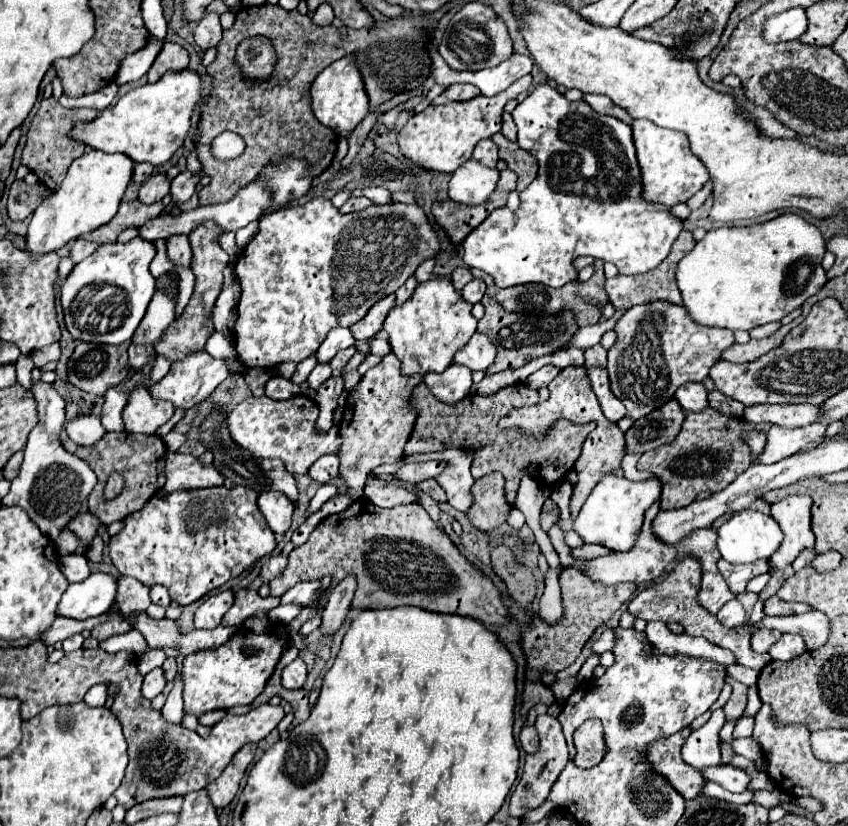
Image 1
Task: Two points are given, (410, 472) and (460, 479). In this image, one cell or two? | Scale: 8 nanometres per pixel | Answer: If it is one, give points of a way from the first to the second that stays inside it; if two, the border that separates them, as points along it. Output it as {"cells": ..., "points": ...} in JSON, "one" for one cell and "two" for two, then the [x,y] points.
{"cells":"two","points":[[407,462],[426,462],[429,460],[447,461],[446,467],[443,468],[443,471],[438,475],[438,477],[435,478]]}

